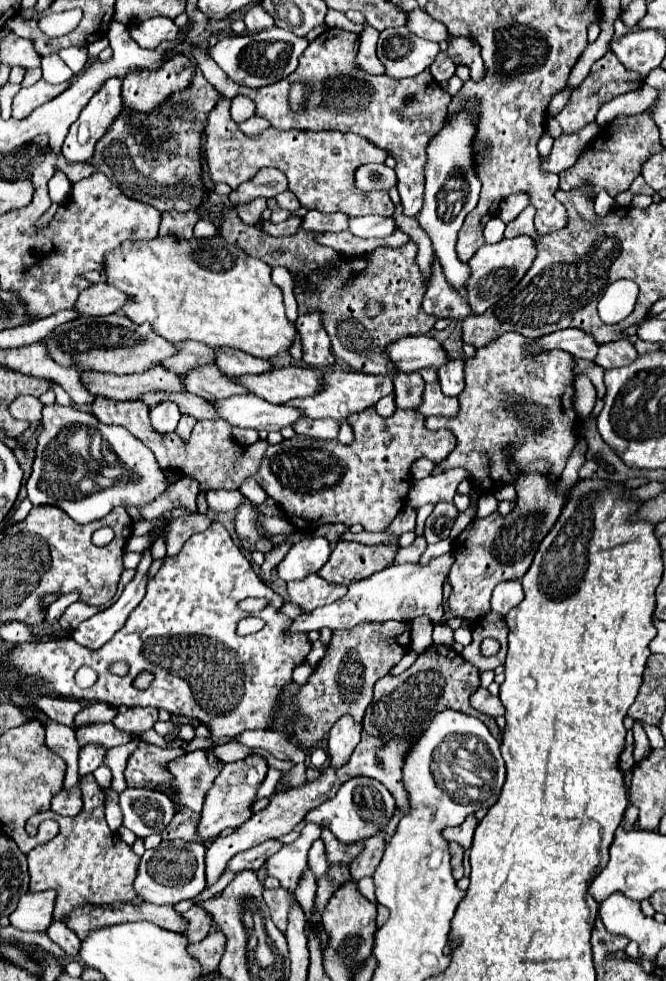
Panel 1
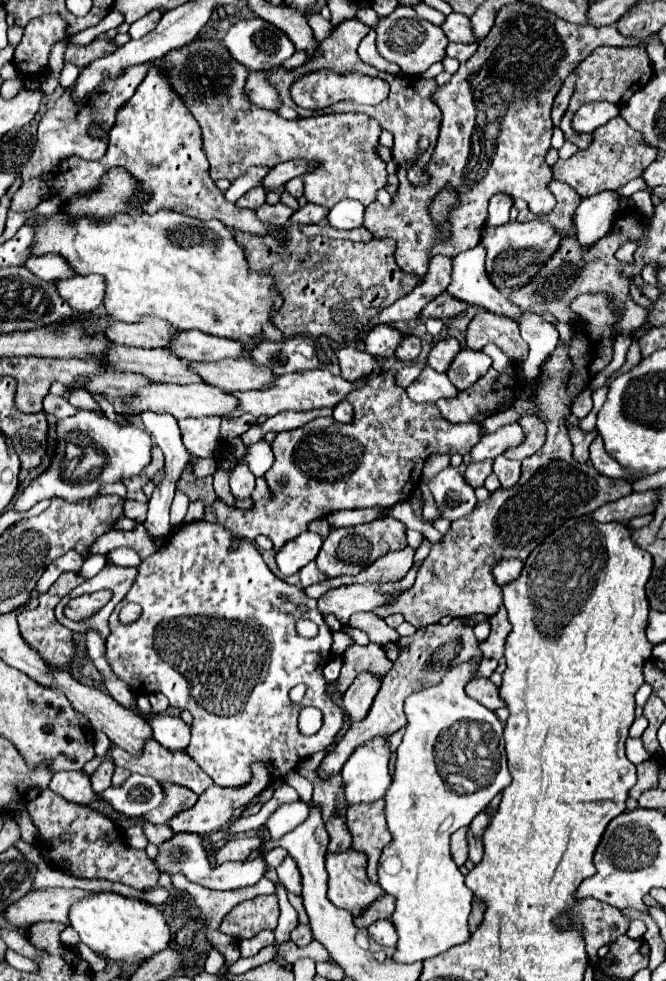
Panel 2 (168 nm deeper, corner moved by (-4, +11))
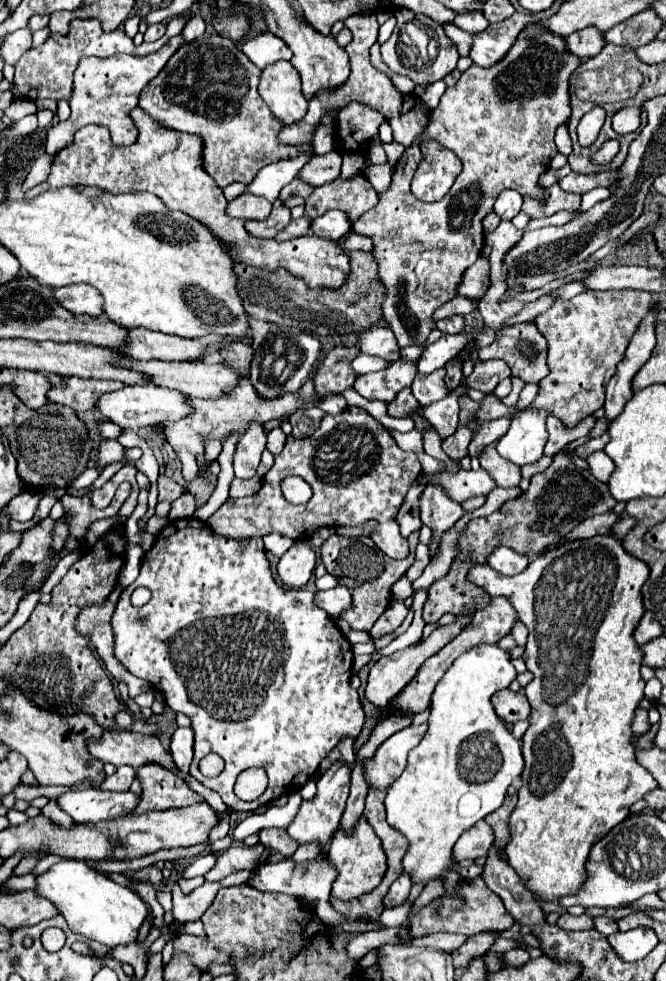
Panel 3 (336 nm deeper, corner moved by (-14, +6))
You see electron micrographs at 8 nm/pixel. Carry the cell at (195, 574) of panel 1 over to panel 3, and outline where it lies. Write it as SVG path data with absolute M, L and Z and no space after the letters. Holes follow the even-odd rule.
M195 517L189 519L177 519L177 521L169 521L163 531L157 535L153 547L145 553L143 563L141 563L141 573L137 577L137 581L133 585L129 585L117 603L117 609L113 613L111 619L112 628L115 635L114 654L120 661L121 665L135 677L145 679L153 685L153 689L157 689L159 693L165 693L165 703L179 713L185 713L191 719L191 727L195 731L195 757L191 761L191 775L205 787L217 791L221 795L221 799L233 809L233 811L255 811L261 805L267 805L271 801L275 801L281 795L287 795L295 789L301 789L317 771L321 759L327 757L327 753L339 743L339 737L351 735L357 737L363 721L365 721L365 713L361 709L359 703L359 695L357 691L351 689L351 667L353 667L353 653L351 653L351 645L347 641L347 637L335 627L335 621L323 613L323 609L319 609L313 603L313 593L311 591L299 591L299 589L283 589L273 581L271 569L269 569L269 561L265 557L265 547L261 537L251 537L251 539L227 539L223 535L217 535L205 521L199 521ZM137 587L147 587L151 591L151 599L149 603L145 603L143 607L133 607L129 597L133 593L133 589ZM207 753L217 753L223 757L225 761L225 769L219 777L207 779L201 775L199 771L199 759L205 757ZM251 767L263 767L267 777L269 777L269 787L267 791L255 799L255 801L239 801L233 793L233 785L235 779L241 771L251 769Z

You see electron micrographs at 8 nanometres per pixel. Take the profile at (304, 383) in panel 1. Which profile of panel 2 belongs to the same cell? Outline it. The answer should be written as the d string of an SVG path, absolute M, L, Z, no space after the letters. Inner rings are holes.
M249 356L239 360L221 360L213 364L189 364L207 384L225 388L227 392L237 390L265 390L273 384L275 374L269 366L257 366Z

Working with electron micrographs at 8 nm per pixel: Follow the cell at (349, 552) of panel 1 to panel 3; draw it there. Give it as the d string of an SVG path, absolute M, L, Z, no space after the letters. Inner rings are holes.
M417 531L409 535L409 543L411 543L411 551L403 561L391 561L391 557L387 557L385 553L379 553L379 549L375 549L375 543L365 535L363 537L343 537L335 533L321 545L321 561L327 567L327 573L343 581L343 585L351 591L355 607L359 609L359 613L339 615L341 619L349 621L349 625L355 631L371 629L371 625L381 617L381 613L391 605L391 587L399 581L399 577L407 573L407 569L415 561L415 547L419 543ZM379 609L381 613L375 613Z

